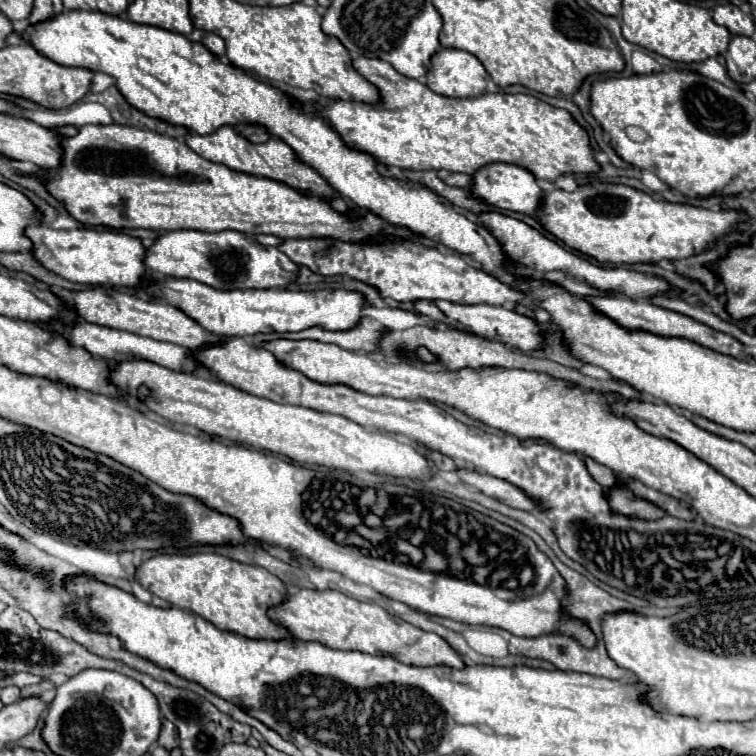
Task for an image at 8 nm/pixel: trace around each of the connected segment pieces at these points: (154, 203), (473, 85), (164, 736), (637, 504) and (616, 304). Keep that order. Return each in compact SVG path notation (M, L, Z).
M106 124L106 126L80 126L76 128L76 134L74 136L64 136L60 134L60 138L64 138L64 166L56 166L56 170L42 170L42 174L38 176L44 186L48 186L48 192L64 204L66 212L78 220L80 224L86 224L86 226L106 226L106 228L114 228L114 230L122 230L122 228L146 228L146 230L154 230L154 232L160 232L160 230L182 230L182 228L190 228L190 230L206 230L206 232L220 232L220 230L238 230L238 232L244 232L244 234L274 234L274 236L280 236L280 238L324 238L324 236L330 236L330 238L338 238L338 240L348 240L348 242L360 242L360 240L372 240L372 238L380 238L382 234L392 234L392 236L400 236L400 238L408 238L410 232L406 228L394 228L394 226L388 226L384 224L378 216L366 212L364 218L358 218L354 222L346 220L346 216L334 212L328 202L316 198L316 196L306 196L282 182L276 182L276 180L268 180L268 178L258 178L258 176L250 176L250 174L242 174L242 172L234 172L230 168L226 168L224 164L216 164L216 162L210 162L202 156L198 156L186 142L178 142L170 136L162 136L158 132L152 132L152 130L142 130L142 128L134 128L134 126L124 126L124 124Z
M440 48L428 70L428 88L450 98L476 98L486 92L488 72L482 62L456 48Z
M166 718L162 720L162 730L160 730L160 736L158 736L158 744L172 750L180 744L180 738L178 738L178 730L176 726L172 726L172 722L168 722Z
M618 488L610 492L608 504L616 514L628 514L628 518L644 518L646 522L652 518L662 518L666 512L656 508L654 504L646 500L638 500L628 488Z
M614 296L614 298L586 298L598 312L610 316L614 322L618 322L620 326L628 328L628 330L646 330L652 334L660 334L660 336L678 336L678 338L688 338L700 346L706 346L710 350L716 350L720 354L728 354L728 356L738 356L742 354L742 342L736 340L730 334L718 332L690 316L672 312L672 310L664 310L660 306L650 304L648 300L632 300L628 296Z

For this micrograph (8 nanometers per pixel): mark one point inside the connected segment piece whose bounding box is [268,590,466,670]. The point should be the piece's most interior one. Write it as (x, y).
(350, 625)

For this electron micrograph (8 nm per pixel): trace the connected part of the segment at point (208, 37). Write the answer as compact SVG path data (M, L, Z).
M194 30L188 38L190 38L190 40L194 40L194 42L204 44L204 46L206 46L212 54L216 54L216 56L224 56L224 52L226 52L226 48L224 48L224 40L222 40L220 36L216 36L214 32Z

